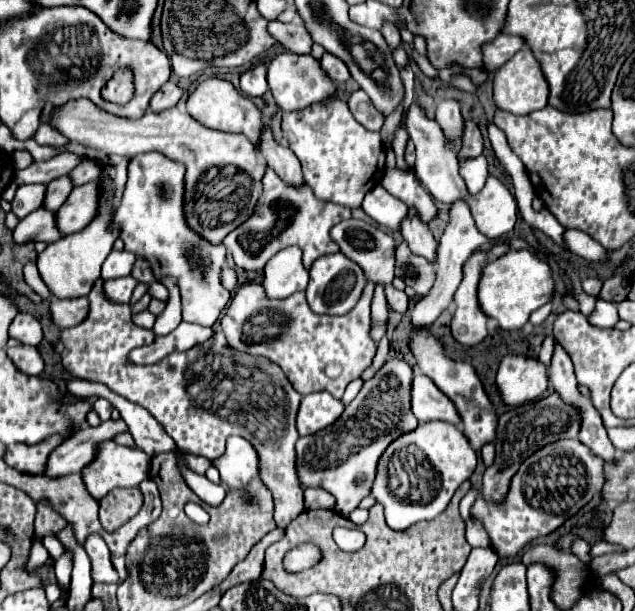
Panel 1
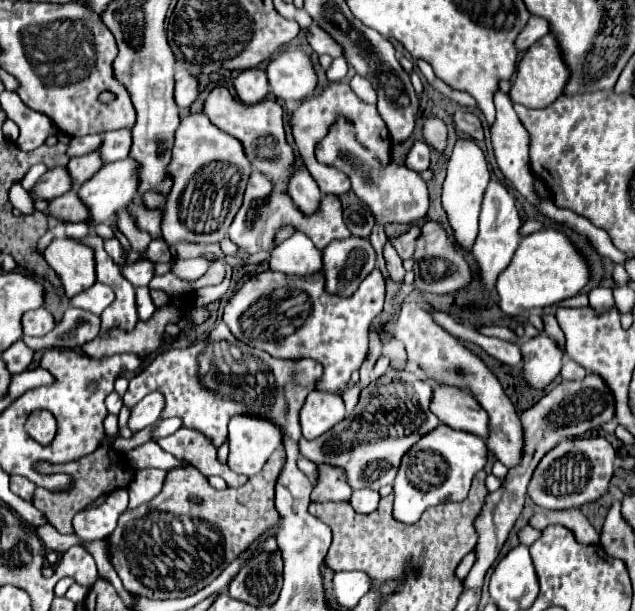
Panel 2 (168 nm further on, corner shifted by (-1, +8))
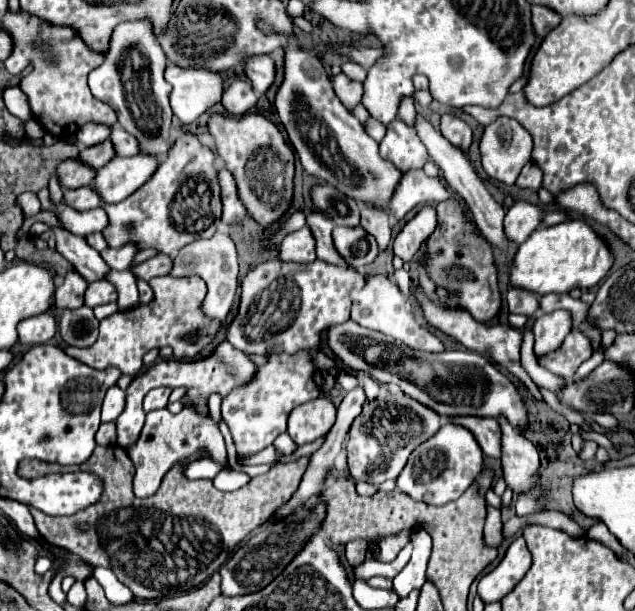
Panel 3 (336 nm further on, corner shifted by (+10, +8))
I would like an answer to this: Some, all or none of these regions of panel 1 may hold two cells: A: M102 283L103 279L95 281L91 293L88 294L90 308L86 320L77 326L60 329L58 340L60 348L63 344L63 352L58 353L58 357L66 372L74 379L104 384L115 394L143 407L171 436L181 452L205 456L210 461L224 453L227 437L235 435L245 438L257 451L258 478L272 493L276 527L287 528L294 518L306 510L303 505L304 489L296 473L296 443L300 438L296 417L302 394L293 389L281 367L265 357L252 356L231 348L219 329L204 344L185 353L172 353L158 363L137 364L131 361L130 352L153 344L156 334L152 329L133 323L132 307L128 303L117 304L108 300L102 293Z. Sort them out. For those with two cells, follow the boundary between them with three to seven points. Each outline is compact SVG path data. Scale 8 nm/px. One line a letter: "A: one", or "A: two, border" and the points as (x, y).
A: one

